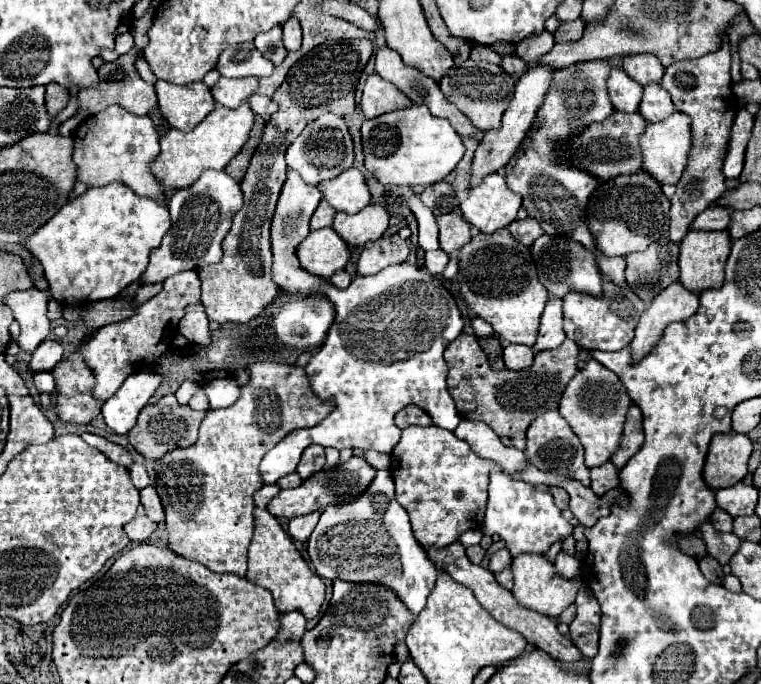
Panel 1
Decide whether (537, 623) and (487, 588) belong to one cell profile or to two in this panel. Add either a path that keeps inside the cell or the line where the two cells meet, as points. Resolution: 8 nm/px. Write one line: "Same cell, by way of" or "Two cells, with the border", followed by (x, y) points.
Same cell, by way of (512, 606)

